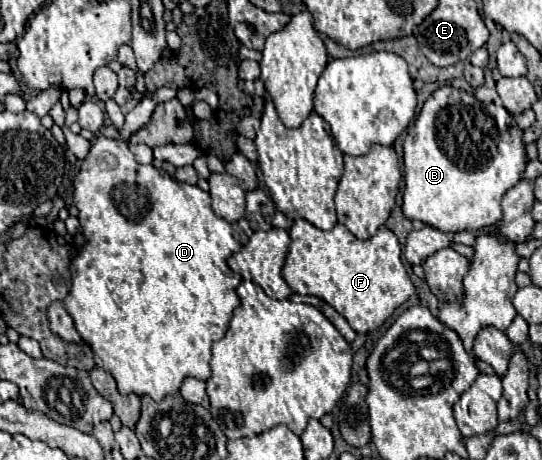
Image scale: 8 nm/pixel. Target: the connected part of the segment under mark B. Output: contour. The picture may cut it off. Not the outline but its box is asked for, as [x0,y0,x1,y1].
[402,87,526,233]

